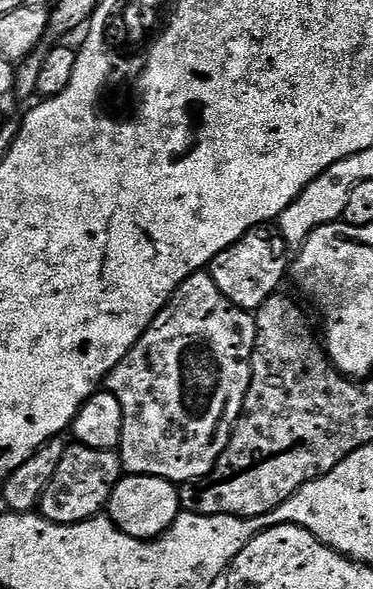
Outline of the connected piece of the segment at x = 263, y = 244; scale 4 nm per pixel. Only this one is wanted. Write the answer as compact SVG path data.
M257 227L217 255L212 260L210 272L218 291L222 291L226 299L233 301L239 309L255 311L267 297L279 290L276 288L280 280L286 277L290 265L289 258L284 258L287 253L290 253L289 246L284 244L283 237L275 228Z

